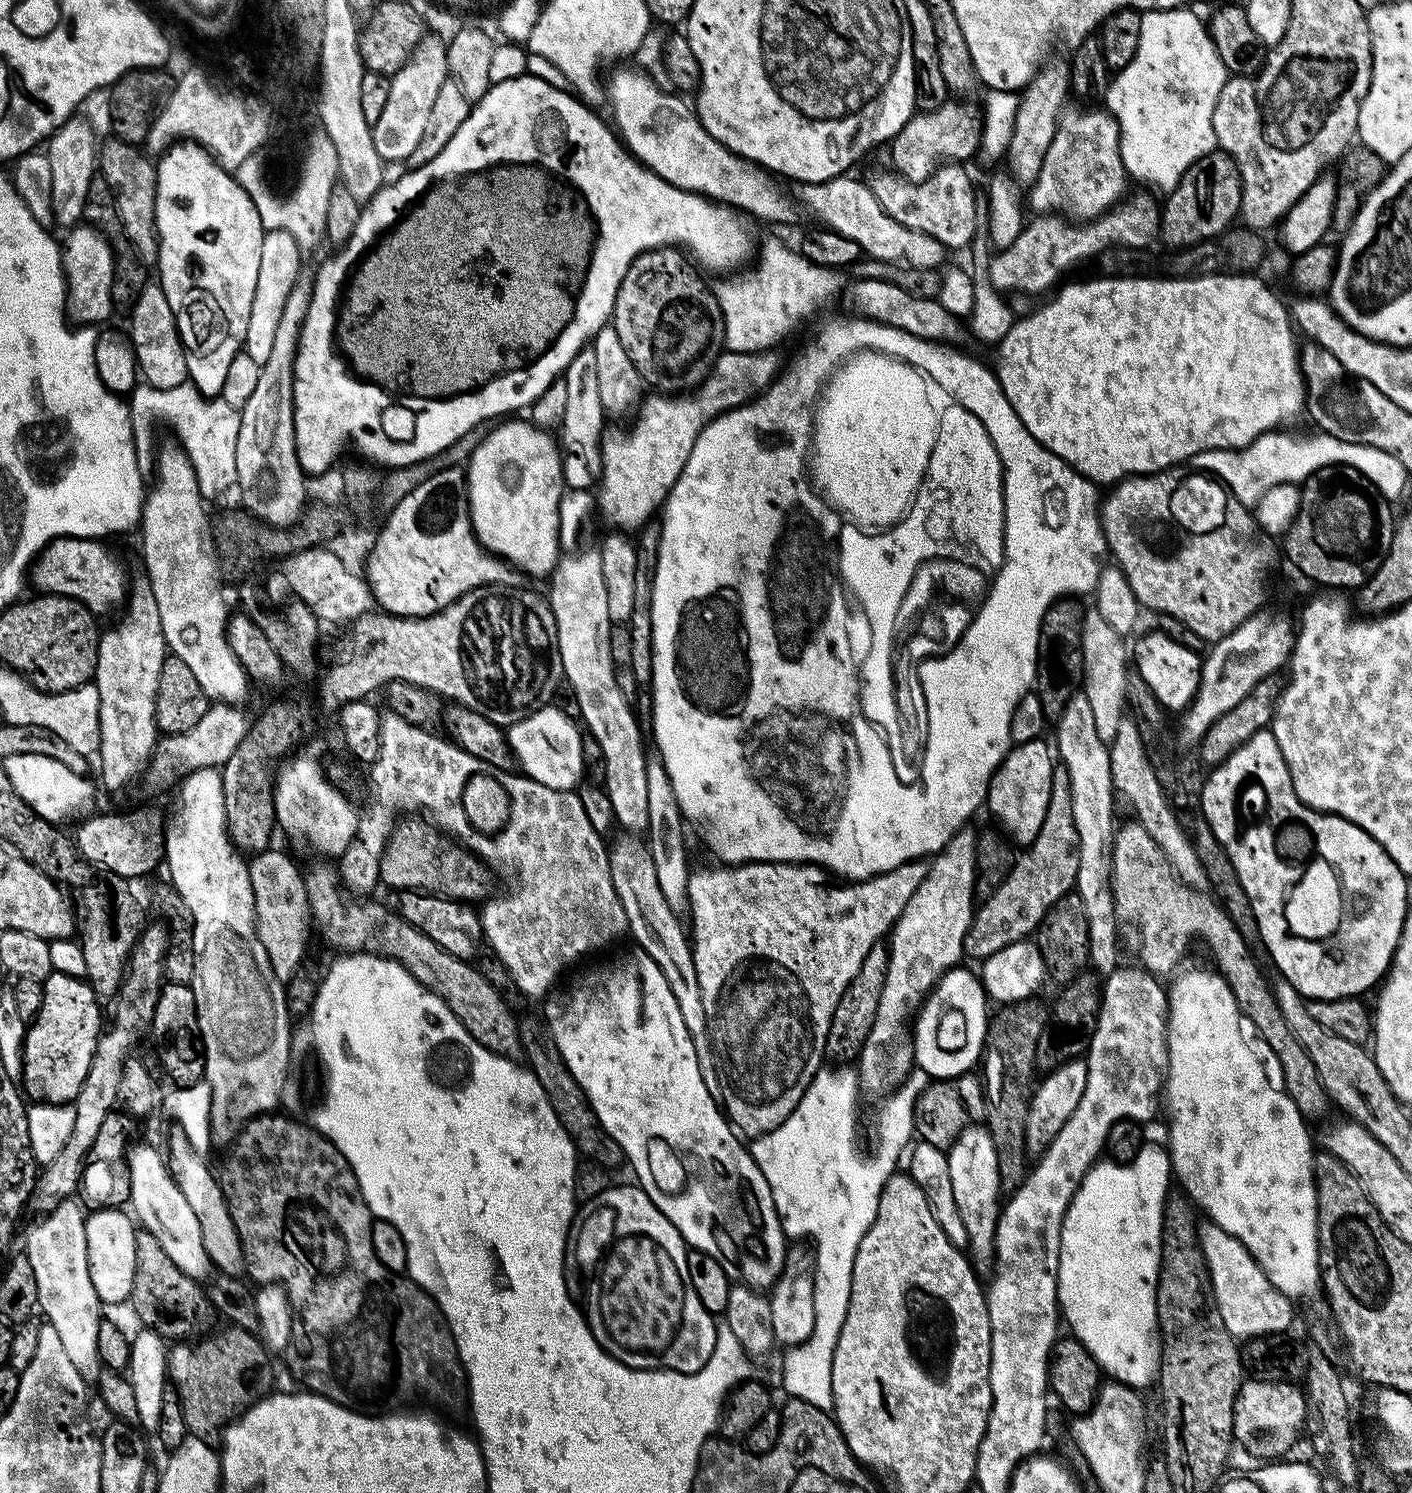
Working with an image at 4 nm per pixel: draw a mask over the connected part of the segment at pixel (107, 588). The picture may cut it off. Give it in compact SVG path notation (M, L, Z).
M62 536L52 540L40 551L31 569L30 580L45 584L57 596L83 600L93 614L108 612L112 604L125 599L130 588L130 576L124 573L124 564L104 545L100 538L84 540L81 536Z

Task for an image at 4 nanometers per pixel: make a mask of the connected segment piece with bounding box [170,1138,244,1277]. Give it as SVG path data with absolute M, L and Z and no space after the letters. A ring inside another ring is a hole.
M179 1139L172 1144L173 1160L170 1160L170 1169L181 1188L182 1194L186 1196L186 1201L190 1202L190 1207L194 1210L195 1217L198 1218L206 1254L209 1256L211 1263L221 1273L239 1277L244 1264L244 1251L240 1245L240 1235L230 1216L228 1199L224 1196L221 1181L217 1177L216 1180L212 1177L212 1172L204 1165L202 1157L195 1156L192 1153L193 1145L187 1139Z

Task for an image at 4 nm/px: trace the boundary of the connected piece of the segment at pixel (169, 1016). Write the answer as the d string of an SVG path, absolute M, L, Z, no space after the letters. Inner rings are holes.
M165 983L160 990L158 1006L150 1021L152 1040L156 1043L156 1052L160 1055L160 1064L164 1072L173 1080L176 1088L194 1086L204 1080L204 1043L198 1032L198 1010L194 1002L194 990L191 984Z

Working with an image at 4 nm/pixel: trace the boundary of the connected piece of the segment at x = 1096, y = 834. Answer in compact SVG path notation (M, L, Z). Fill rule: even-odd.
M1078 692L1066 706L1056 722L1057 755L1068 770L1072 789L1072 824L1078 830L1080 839L1080 861L1074 891L1086 906L1088 923L1088 958L1091 967L1101 974L1113 972L1118 966L1120 940L1116 937L1118 919L1115 902L1112 899L1112 847L1114 825L1112 826L1112 796L1114 787L1111 776L1110 749L1107 741L1100 739L1095 727L1094 713L1089 699Z

